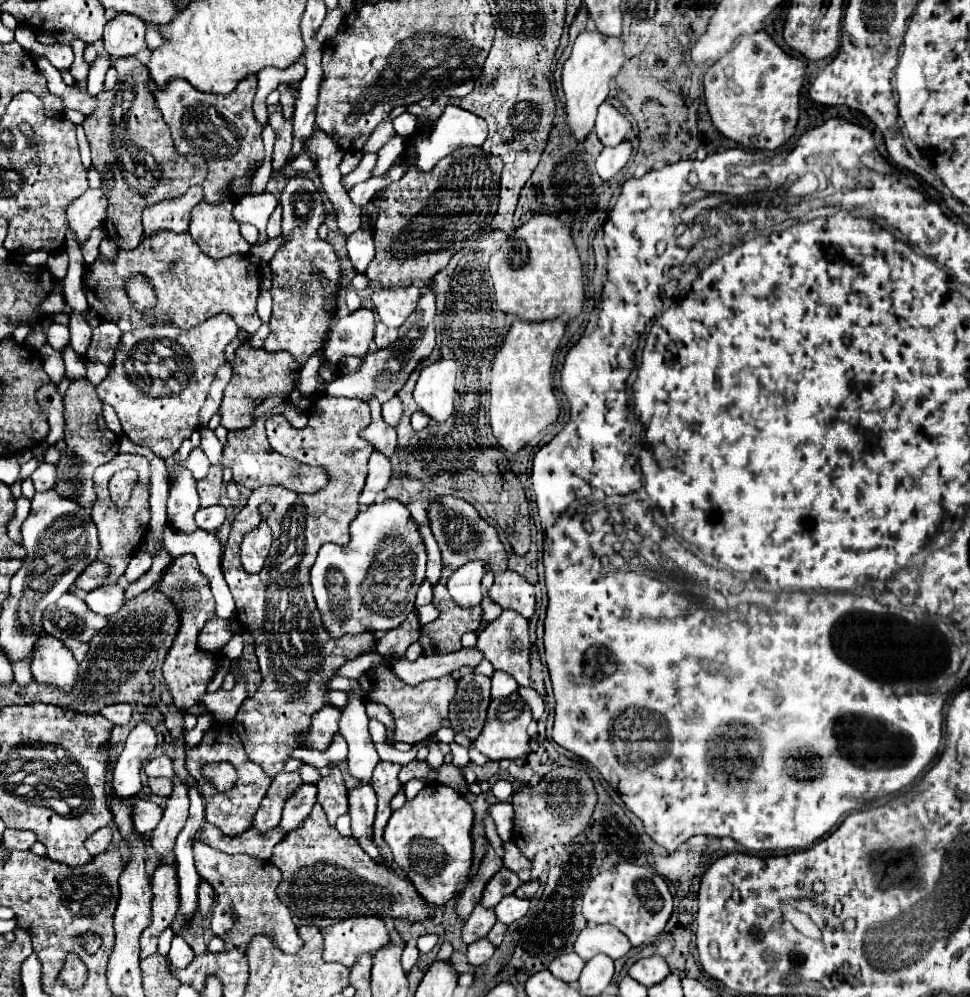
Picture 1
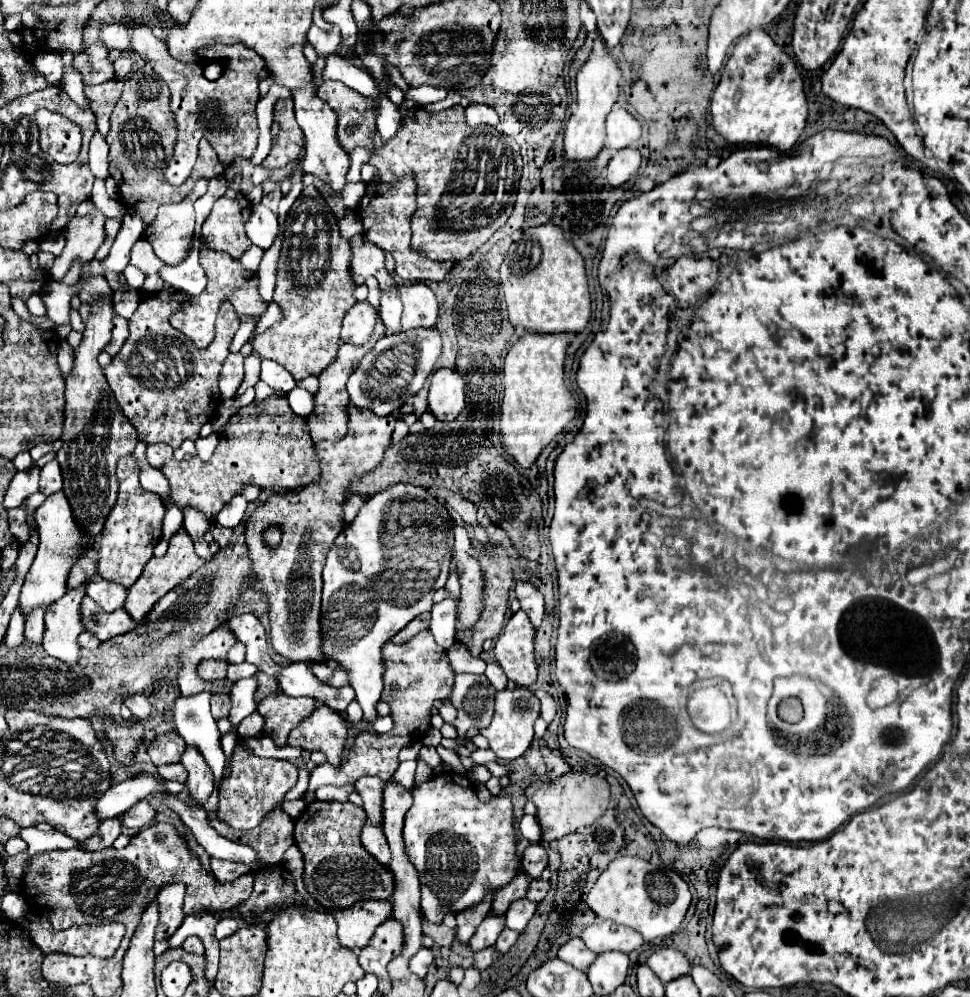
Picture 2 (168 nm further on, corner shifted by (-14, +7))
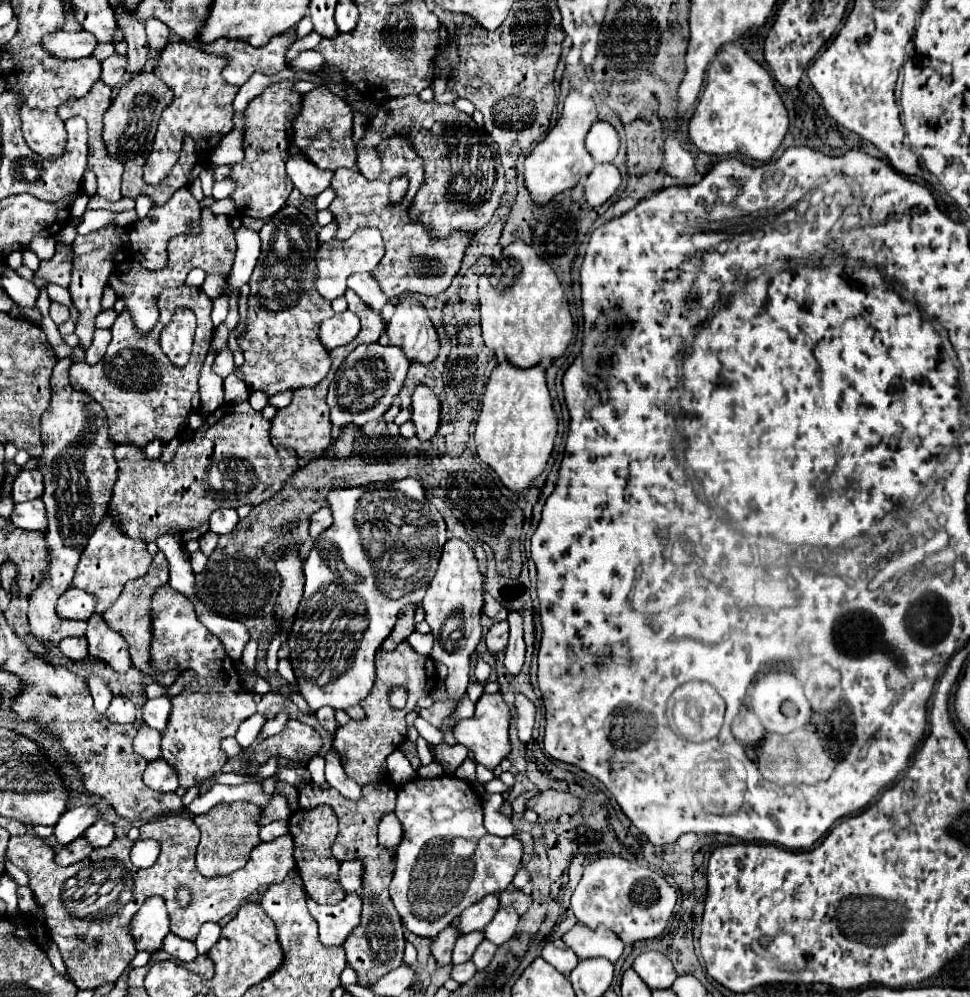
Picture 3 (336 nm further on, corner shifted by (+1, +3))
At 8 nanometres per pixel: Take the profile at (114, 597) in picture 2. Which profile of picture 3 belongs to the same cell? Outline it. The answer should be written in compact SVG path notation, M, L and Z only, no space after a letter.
M69 588L57 600L57 616L65 620L87 620L95 610L95 598L83 590Z

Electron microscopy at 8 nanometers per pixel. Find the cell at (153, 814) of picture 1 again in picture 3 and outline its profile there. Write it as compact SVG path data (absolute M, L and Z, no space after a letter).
M97 820L95 824L91 824L85 832L83 838L93 846L93 848L101 848L101 846L109 846L111 840L115 838L115 826L105 822L105 820Z

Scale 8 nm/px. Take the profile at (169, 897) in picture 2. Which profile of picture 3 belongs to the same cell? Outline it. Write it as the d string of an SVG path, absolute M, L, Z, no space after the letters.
M149 898L131 920L129 934L139 952L157 952L163 944L163 938L169 934L169 916L165 902L161 898Z

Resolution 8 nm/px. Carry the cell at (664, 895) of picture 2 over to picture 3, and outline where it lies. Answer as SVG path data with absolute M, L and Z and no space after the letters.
M607 856L591 862L571 896L571 908L581 924L593 930L597 926L607 926L625 944L661 936L675 902L675 888L663 876L621 856Z

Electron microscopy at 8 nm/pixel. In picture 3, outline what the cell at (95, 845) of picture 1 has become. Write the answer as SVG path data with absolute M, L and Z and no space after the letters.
M79 838L77 842L71 842L69 846L57 850L57 852L55 852L55 862L57 862L59 866L69 866L69 864L75 864L75 862L87 858L87 856L91 854L91 850L93 850L93 848L85 842L85 838Z

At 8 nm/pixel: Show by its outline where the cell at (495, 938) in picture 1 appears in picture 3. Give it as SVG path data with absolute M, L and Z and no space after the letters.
M483 940L483 942L477 946L477 950L475 950L473 958L471 958L471 962L475 964L475 968L477 968L477 970L483 970L483 968L491 962L495 950L497 950L497 946L493 946L493 942Z

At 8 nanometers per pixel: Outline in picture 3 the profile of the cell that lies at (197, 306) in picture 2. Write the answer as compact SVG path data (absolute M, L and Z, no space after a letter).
M177 310L169 326L161 332L161 348L177 366L185 366L191 354L195 334L195 314L191 310Z

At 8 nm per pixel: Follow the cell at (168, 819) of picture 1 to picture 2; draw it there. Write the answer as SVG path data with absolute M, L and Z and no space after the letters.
M186 748L186 752L182 754L180 764L188 770L188 780L186 780L186 788L188 794L192 798L192 802L196 806L204 806L208 796L214 790L214 782L212 782L212 774L208 774L208 766L204 762L204 758L200 758L200 752L196 748Z

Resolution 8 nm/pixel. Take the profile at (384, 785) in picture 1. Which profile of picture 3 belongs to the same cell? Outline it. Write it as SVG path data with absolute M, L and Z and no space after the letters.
M387 814L381 820L381 834L379 834L379 838L381 838L383 846L393 846L393 848L397 848L397 844L401 842L403 828L401 828L401 824L399 824L395 814Z

